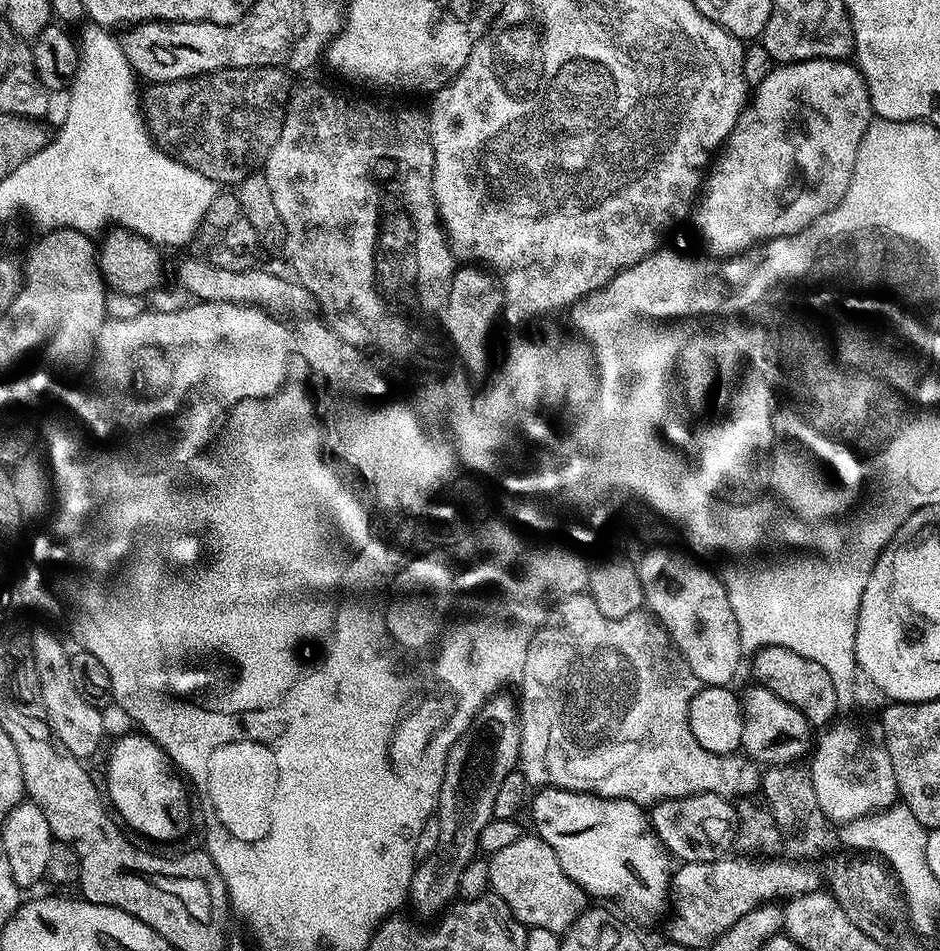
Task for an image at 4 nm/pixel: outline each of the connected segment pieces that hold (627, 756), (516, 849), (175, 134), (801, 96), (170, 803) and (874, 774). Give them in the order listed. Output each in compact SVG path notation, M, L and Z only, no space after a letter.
M578 594L565 604L568 605L557 614L553 624L548 622L536 629L526 650L526 666L518 681L518 688L524 691L525 702L533 704L533 721L525 719L522 728L525 733L537 728L544 735L544 776L548 779L545 781L549 785L565 788L571 792L591 792L611 800L629 800L641 806L651 806L657 800L677 800L679 796L693 796L699 792L718 794L725 798L748 798L760 792L762 772L757 761L740 754L731 756L710 754L710 750L702 750L702 746L698 746L698 738L694 738L694 730L690 730L690 702L702 685L655 616L641 610L628 614L621 620L607 620L602 618L602 610L598 610L598 606L588 594Z
M522 834L510 846L491 853L488 860L490 866L490 882L492 883L491 891L495 895L501 896L510 906L514 918L518 918L521 924L528 928L541 928L550 930L557 934L563 934L571 928L572 924L586 911L590 904L590 897L584 889L579 888L573 880L562 870L554 850L539 836L535 834Z
M276 67L227 68L189 79L155 83L148 96L146 94L149 131L159 145L173 150L177 159L184 164L206 174L219 185L237 185L245 179L247 173L263 163L282 132L282 122L292 89L292 81L287 75L289 73L284 68Z
M803 60L797 64L781 64L773 67L766 82L755 85L754 95L749 99L744 113L738 118L734 130L724 141L705 175L702 191L694 208L694 221L696 220L696 228L700 231L701 238L708 243L708 248L712 251L709 253L720 258L727 258L741 252L747 252L757 242L777 240L780 236L793 236L806 226L813 224L818 218L822 218L822 214L829 212L846 194L846 190L850 186L850 174L854 174L858 146L873 119L874 113L868 97L868 87L864 81L864 75L861 74L855 63L844 60Z
M135 735L118 737L108 752L107 803L114 809L115 815L125 825L128 823L138 835L157 840L160 844L180 840L192 824L189 789L172 759L150 737Z
M833 723L819 733L814 744L814 751L810 756L814 794L818 794L818 806L824 817L836 826L850 824L853 820L860 820L863 816L883 812L893 807L898 800L894 766L890 766L888 751L884 749L883 743L876 741L875 744L874 741L867 740L863 730L856 724L840 723Z

